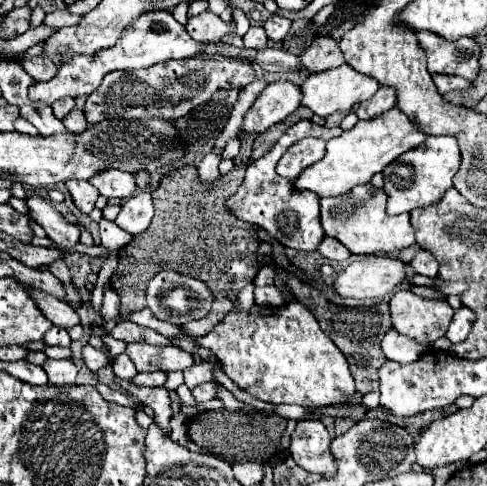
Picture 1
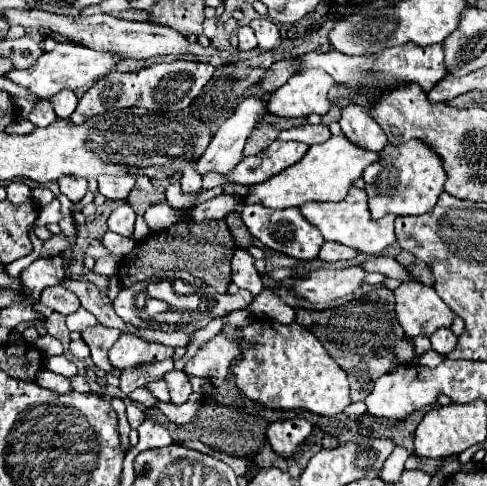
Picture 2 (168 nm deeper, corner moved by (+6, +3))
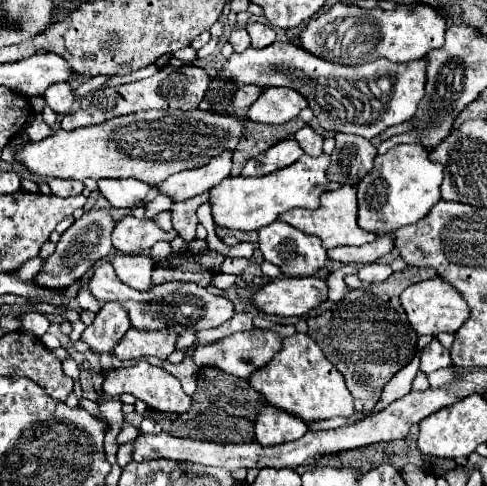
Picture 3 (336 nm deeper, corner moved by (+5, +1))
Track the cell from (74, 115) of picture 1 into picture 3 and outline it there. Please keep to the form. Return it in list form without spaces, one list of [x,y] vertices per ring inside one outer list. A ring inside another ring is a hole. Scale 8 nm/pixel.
[[[55,82],[45,90],[45,100],[47,106],[55,112],[55,114],[67,114],[73,108],[75,96],[73,96],[73,88],[69,86],[69,82]]]

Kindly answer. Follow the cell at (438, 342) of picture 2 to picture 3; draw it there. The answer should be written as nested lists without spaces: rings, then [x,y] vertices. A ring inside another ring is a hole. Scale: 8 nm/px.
[[[433,340],[429,346],[423,348],[421,358],[419,358],[419,370],[425,374],[431,374],[439,368],[451,366],[451,356],[449,350],[445,350],[437,340]]]

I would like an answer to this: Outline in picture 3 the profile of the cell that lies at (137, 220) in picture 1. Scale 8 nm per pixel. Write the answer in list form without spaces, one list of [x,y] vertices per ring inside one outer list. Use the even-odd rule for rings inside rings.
[[[127,214],[119,220],[119,224],[113,230],[113,248],[121,254],[143,254],[147,252],[155,242],[172,241],[177,232],[171,229],[169,232],[161,230],[153,220],[135,218]]]

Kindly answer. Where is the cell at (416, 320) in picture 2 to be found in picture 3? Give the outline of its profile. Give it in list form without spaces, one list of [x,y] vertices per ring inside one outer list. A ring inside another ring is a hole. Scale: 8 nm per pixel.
[[[439,276],[433,280],[417,282],[417,284],[409,286],[407,290],[403,290],[401,306],[405,308],[407,318],[417,334],[431,334],[431,336],[437,336],[441,332],[455,334],[469,318],[467,302],[461,298],[461,294],[449,282],[445,282]]]

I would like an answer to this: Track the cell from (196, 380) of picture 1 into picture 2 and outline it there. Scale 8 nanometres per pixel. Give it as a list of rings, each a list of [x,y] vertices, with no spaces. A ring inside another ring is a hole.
[[[216,334],[196,352],[196,356],[192,356],[186,362],[184,372],[188,376],[200,378],[224,378],[238,356],[240,356],[238,344],[222,334]]]

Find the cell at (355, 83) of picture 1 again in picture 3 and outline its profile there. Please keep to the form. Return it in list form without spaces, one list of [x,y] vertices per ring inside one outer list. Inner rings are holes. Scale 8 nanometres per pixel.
[[[265,88],[263,94],[247,110],[247,118],[259,124],[285,124],[295,118],[307,100],[289,88]]]

